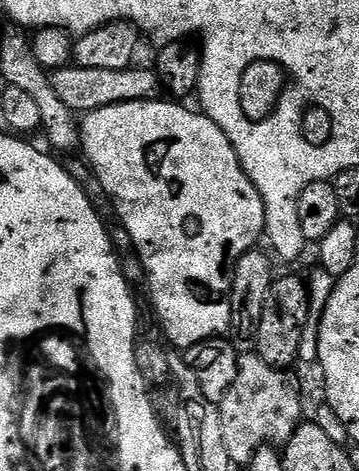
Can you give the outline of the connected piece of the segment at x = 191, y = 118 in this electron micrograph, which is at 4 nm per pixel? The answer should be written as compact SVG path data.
M160 99L157 101L134 101L133 103L117 103L109 107L101 107L97 111L86 114L81 121L81 153L87 156L87 161L91 164L91 169L95 172L95 177L99 180L99 185L115 200L115 209L119 212L118 220L129 231L131 244L137 251L141 263L147 272L146 288L151 289L151 301L155 304L154 316L161 326L161 333L166 336L173 344L176 350L186 351L203 341L209 341L226 334L231 328L231 270L235 268L235 260L256 248L264 236L263 228L265 227L265 203L261 203L261 195L257 187L245 175L241 163L237 159L237 151L233 143L201 111L194 108L186 109L186 104L176 103L171 99Z

